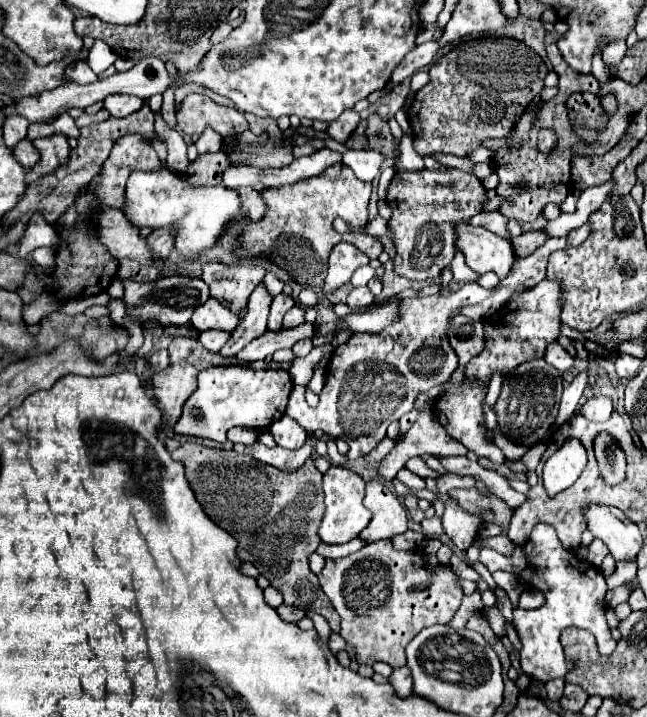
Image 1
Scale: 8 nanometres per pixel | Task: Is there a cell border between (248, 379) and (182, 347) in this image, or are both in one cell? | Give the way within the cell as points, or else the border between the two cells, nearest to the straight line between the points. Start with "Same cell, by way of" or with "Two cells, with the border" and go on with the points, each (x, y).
Two cells, with the border (197, 385), (197, 377), (200, 370), (212, 366), (241, 366), (251, 370), (268, 370), (268, 368), (272, 368), (274, 370)

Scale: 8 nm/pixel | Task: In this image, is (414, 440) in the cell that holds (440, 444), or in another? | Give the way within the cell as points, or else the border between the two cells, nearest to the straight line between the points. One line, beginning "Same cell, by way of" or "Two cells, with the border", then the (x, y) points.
Same cell, by way of (425, 438)

